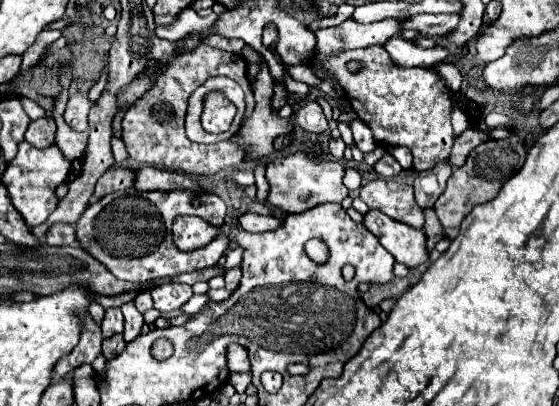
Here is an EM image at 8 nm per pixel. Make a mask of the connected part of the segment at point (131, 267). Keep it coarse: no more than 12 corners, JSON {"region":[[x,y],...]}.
{"region":[[136,188],[90,204],[76,224],[80,248],[116,278],[214,266],[230,240],[182,252],[178,216],[224,226],[216,194]]}

